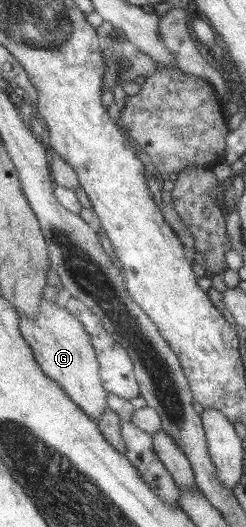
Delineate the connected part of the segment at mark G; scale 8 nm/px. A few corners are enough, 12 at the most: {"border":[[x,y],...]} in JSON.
{"border":[[53,301],[21,314],[43,374],[89,419],[106,390],[90,335]]}

